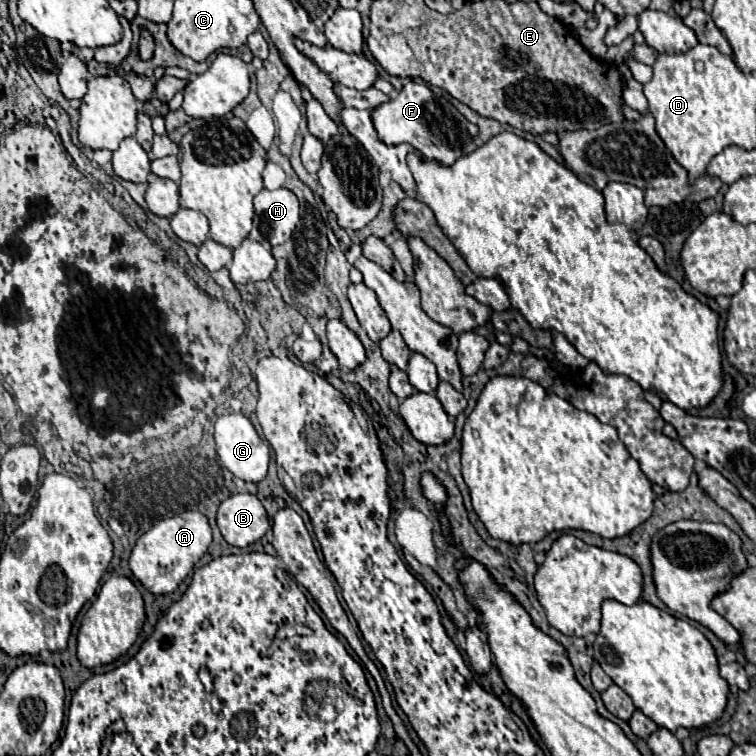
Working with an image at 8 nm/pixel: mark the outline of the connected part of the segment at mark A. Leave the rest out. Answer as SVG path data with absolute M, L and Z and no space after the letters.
M184 511L168 519L158 521L142 533L132 547L128 567L132 575L154 595L166 595L176 591L180 581L192 571L194 563L206 553L208 545L212 541L212 529L208 525L206 515L198 511Z

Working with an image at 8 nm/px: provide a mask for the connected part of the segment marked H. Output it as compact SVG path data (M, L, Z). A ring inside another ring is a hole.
M262 189L254 197L254 227L250 239L264 245L280 245L288 241L300 221L298 199L288 189Z

